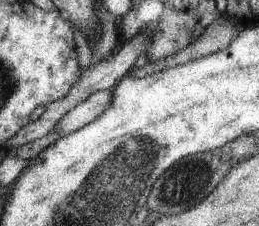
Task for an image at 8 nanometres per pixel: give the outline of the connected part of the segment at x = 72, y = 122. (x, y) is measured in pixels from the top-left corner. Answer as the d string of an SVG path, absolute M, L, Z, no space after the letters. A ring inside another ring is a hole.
M98 91L89 96L84 102L75 106L64 118L59 120L54 131L61 137L75 133L88 123L94 122L112 102L112 91Z

